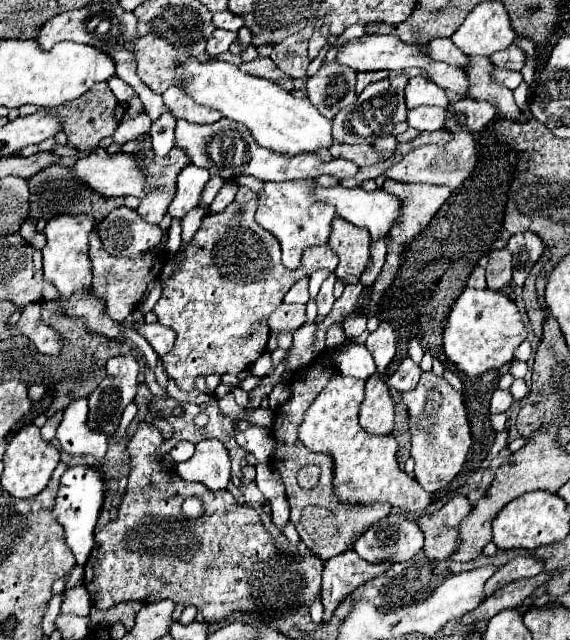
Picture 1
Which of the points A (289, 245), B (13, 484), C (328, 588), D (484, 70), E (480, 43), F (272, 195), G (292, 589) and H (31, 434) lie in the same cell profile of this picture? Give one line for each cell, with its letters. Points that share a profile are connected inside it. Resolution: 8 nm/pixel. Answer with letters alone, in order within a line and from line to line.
A F
B H
C
D
E
G

